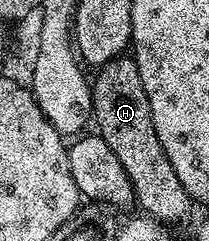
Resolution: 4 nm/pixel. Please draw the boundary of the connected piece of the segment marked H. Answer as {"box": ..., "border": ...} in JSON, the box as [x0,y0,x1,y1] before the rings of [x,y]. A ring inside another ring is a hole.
{"box":[91,58,193,225],"border":[[[134,58],[111,59],[94,74],[91,83],[93,123],[99,126],[97,133],[105,145],[117,153],[117,161],[121,161],[135,190],[135,203],[143,206],[150,218],[164,225],[181,222],[193,208],[193,201],[185,193],[181,181],[177,181],[177,173],[173,173],[173,165],[169,165],[169,157],[165,157],[165,149],[161,149],[161,141],[157,141],[149,97],[145,85],[141,85],[141,73]]]}

